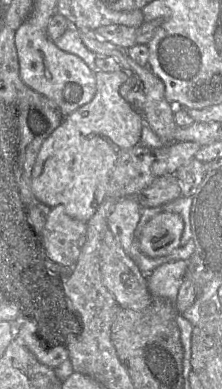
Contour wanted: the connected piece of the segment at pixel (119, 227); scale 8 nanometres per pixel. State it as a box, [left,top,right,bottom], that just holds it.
[108,198,142,256]

